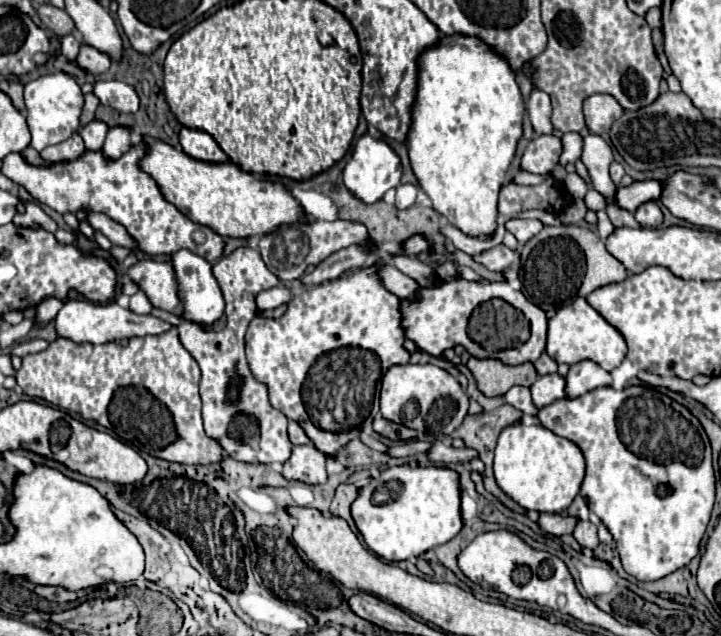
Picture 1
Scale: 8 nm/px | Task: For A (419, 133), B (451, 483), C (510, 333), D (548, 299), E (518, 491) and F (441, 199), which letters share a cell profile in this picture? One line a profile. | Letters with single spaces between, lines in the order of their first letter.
A F
B
C
D
E

